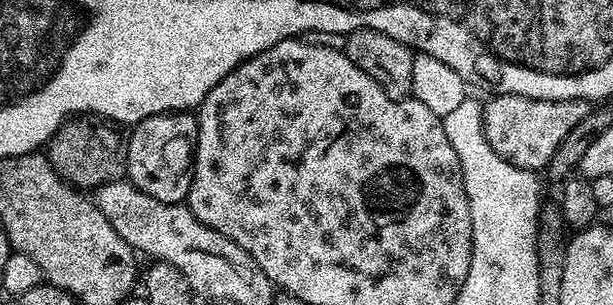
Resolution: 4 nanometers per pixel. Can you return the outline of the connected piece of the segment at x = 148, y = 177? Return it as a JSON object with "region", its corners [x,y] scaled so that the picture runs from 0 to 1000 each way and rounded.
{"region":[[[281,364],[258,370],[243,390],[230,390],[212,426],[207,466],[206,577],[237,639],[250,639],[250,652],[263,652],[263,666],[284,672],[303,662],[305,630],[312,610],[312,564],[318,521],[318,472],[325,452],[325,403],[320,374],[312,364]]]}

